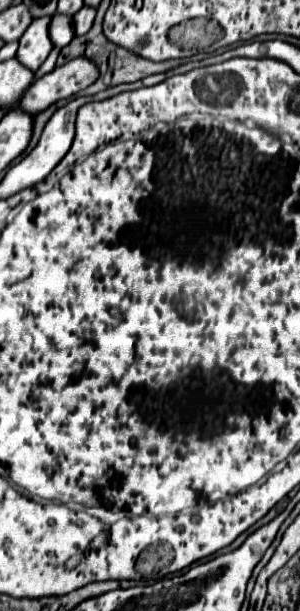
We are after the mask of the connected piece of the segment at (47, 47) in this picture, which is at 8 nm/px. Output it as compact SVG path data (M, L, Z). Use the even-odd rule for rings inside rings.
M35 18L31 26L25 30L25 34L19 40L19 50L17 50L17 60L27 66L31 72L37 72L39 66L45 62L49 56L53 44L47 34L51 18Z

